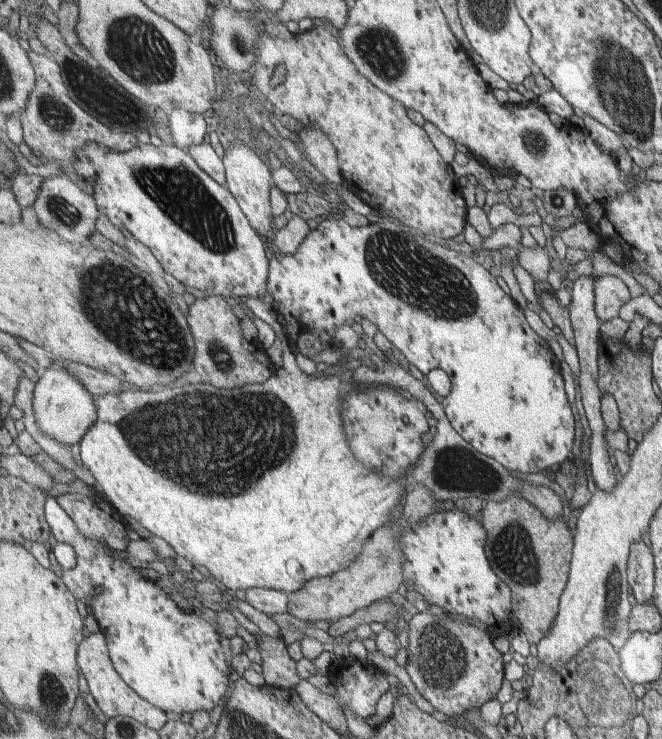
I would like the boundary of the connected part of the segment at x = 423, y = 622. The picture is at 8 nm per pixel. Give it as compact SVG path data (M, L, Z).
M417 612L409 628L412 644L408 650L407 672L414 678L419 692L440 712L462 718L462 714L480 710L497 698L506 684L506 663L486 630L466 620L427 612Z

